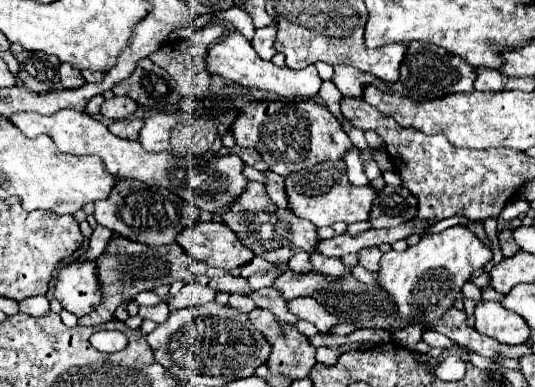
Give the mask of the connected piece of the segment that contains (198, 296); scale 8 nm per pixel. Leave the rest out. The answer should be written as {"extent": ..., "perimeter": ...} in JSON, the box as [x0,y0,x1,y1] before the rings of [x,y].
{"extent":[168,283,216,311],"perimeter":[[[190,283],[190,285],[184,285],[182,291],[170,299],[168,307],[170,307],[170,311],[178,311],[184,307],[192,307],[192,305],[204,305],[204,303],[210,303],[214,299],[214,295],[216,295],[214,289]]]}

